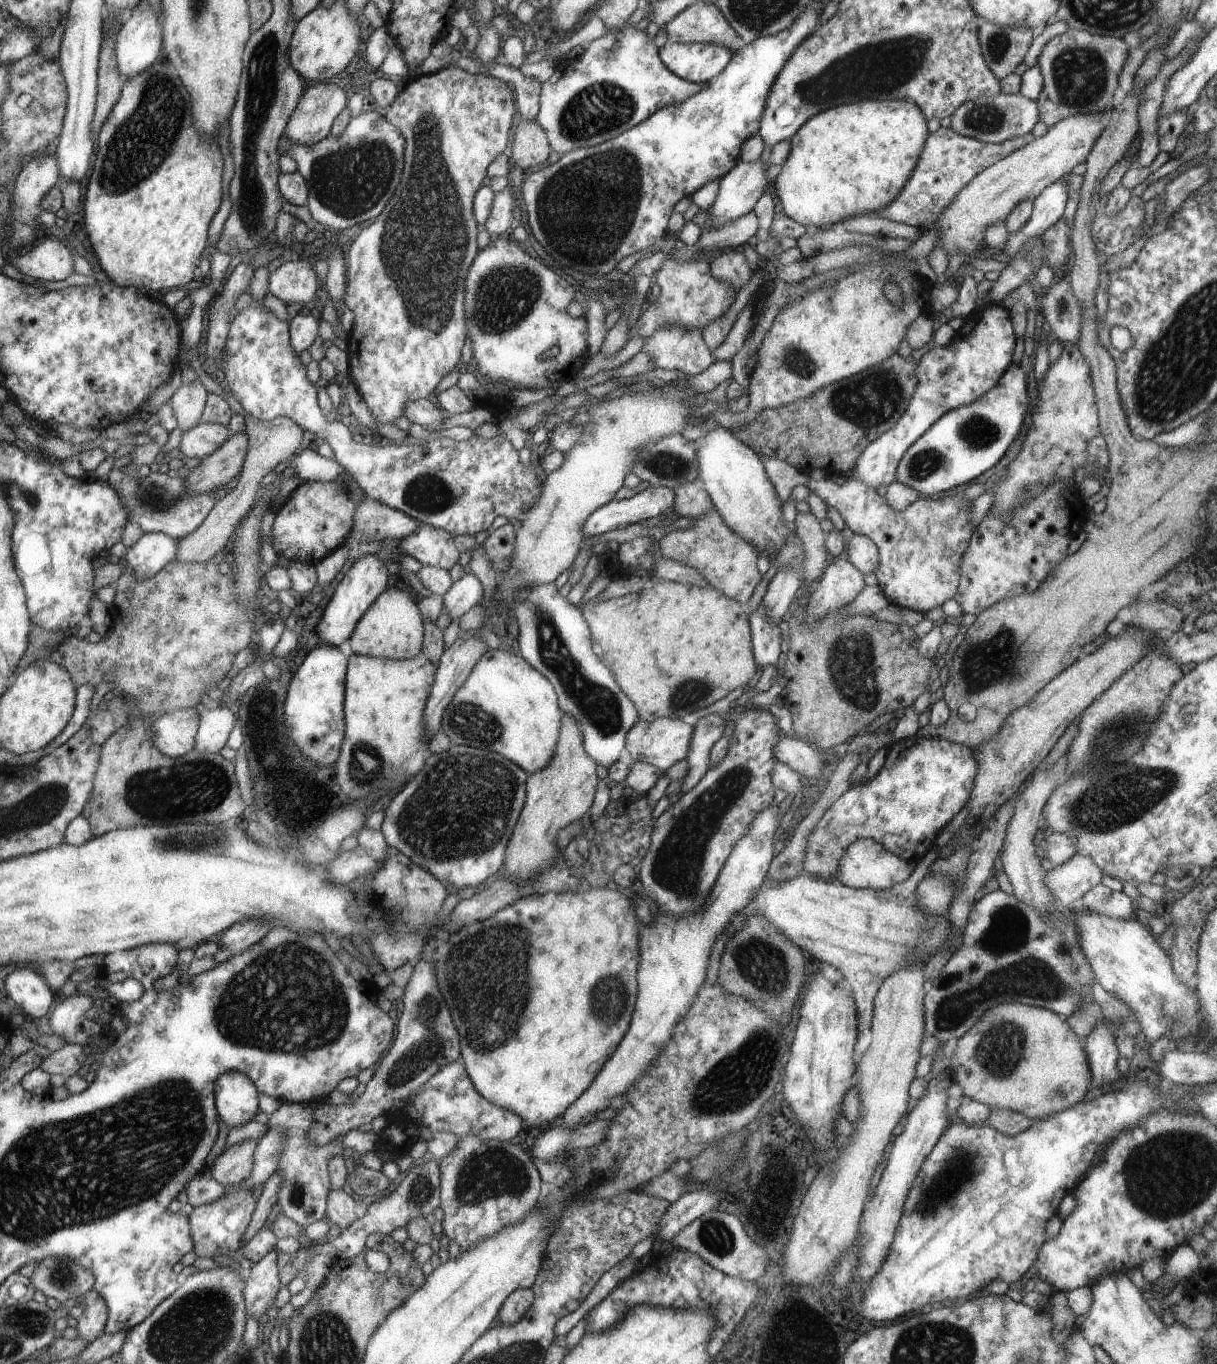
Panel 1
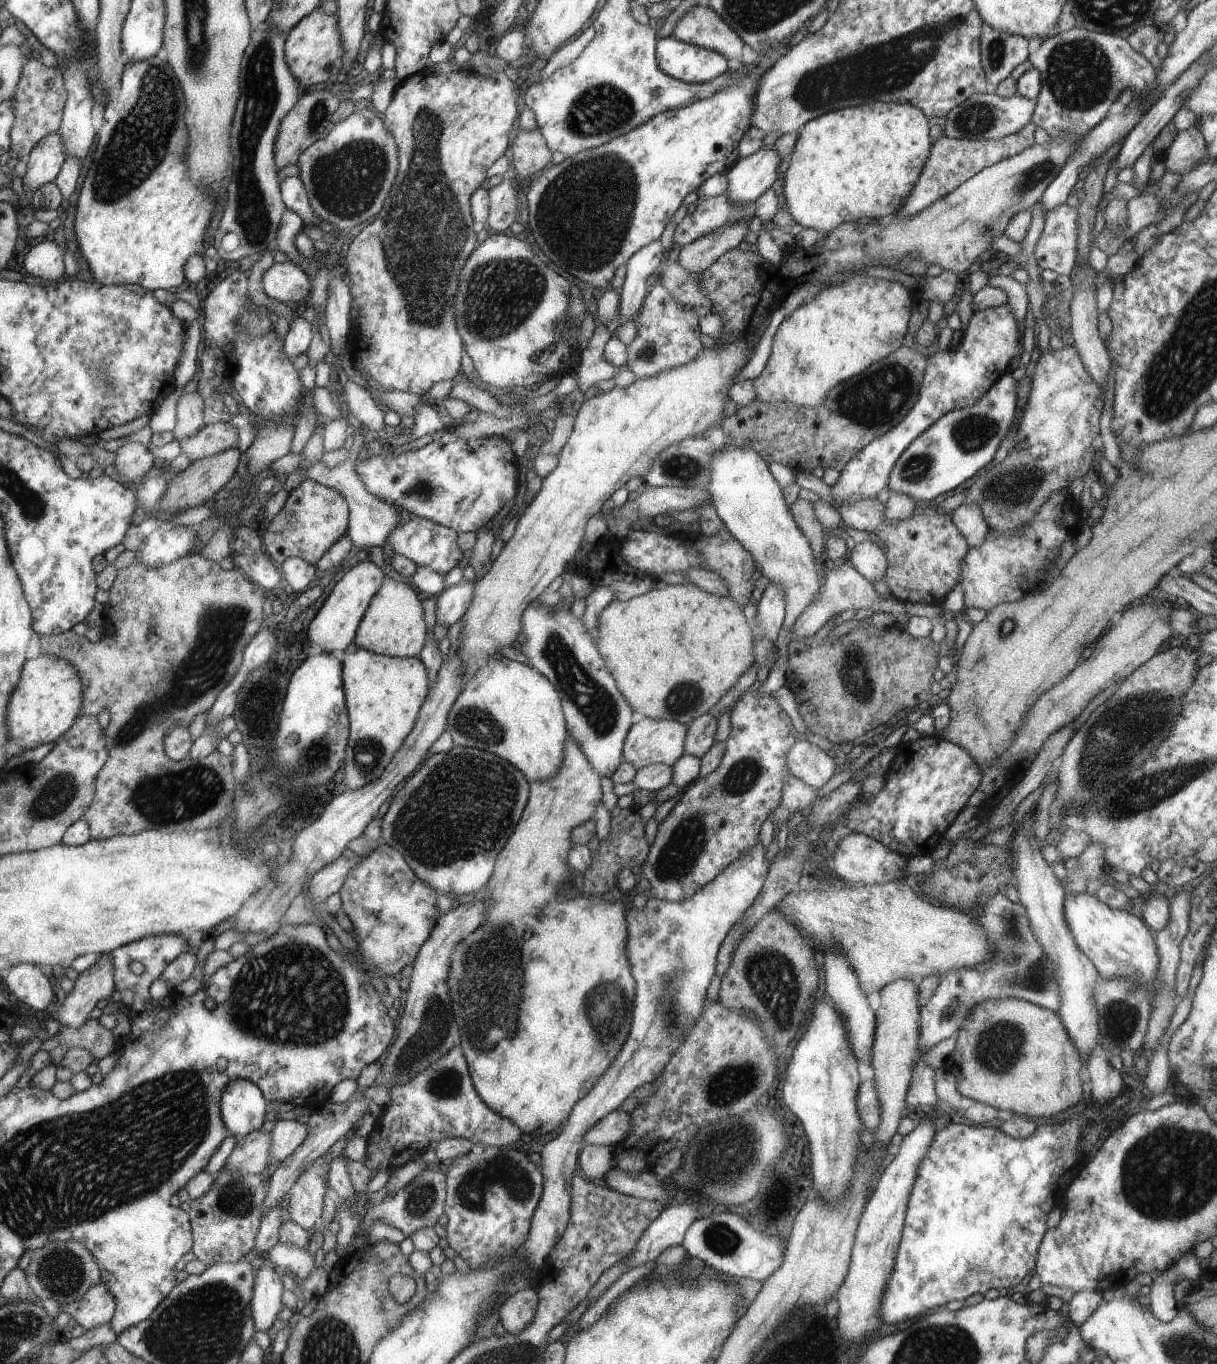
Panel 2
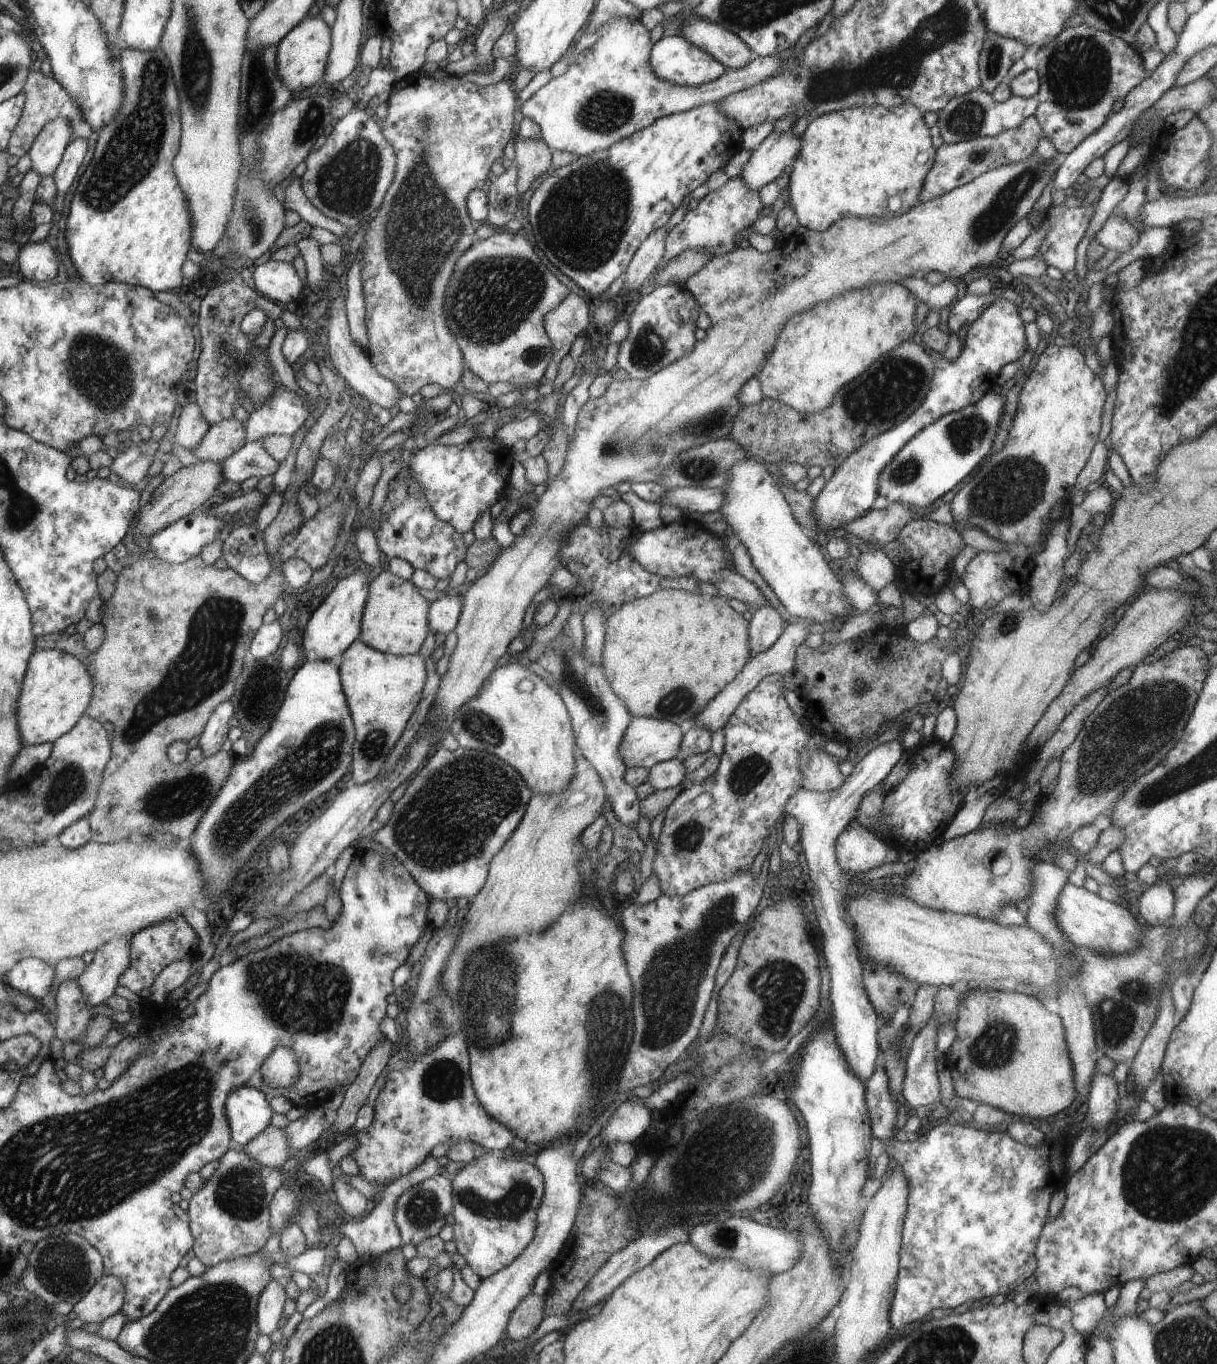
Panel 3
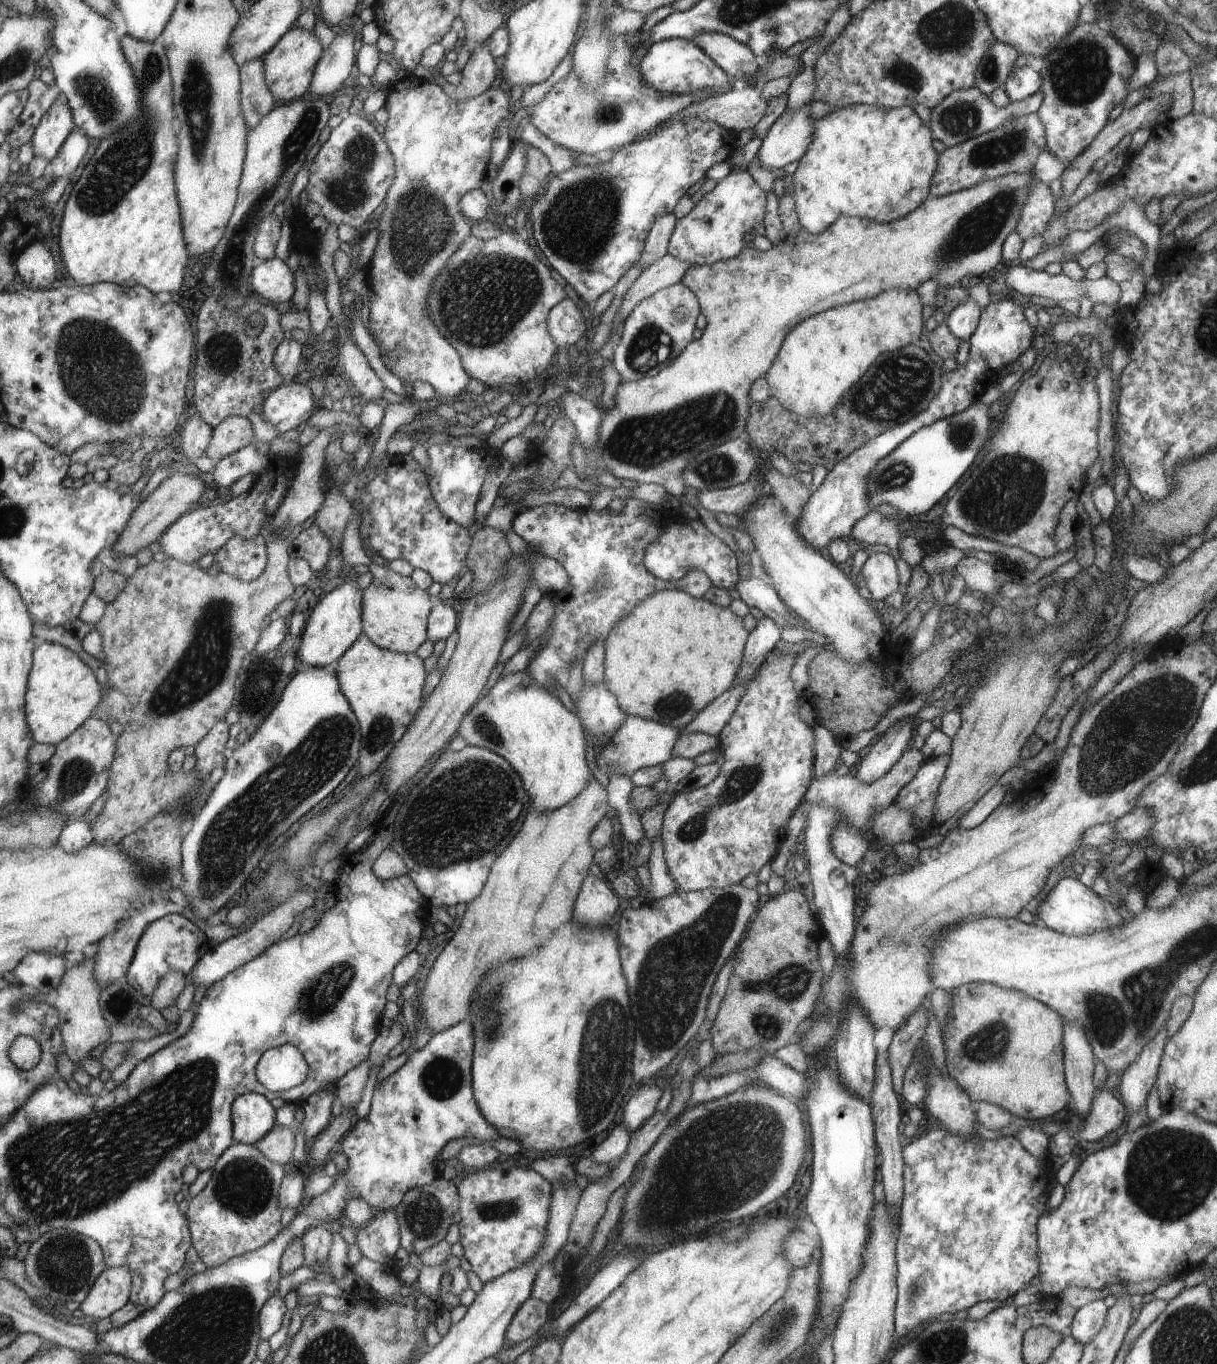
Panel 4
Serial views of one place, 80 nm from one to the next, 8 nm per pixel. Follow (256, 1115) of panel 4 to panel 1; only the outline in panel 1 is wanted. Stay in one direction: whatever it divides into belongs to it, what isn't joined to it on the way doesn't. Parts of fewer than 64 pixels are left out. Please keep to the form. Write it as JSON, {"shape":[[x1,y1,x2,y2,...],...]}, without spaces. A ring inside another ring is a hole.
{"shape":[[228,1070,217,1081,216,1108,218,1118,229,1130,234,1126,244,1126,260,1110,256,1084,248,1075]]}

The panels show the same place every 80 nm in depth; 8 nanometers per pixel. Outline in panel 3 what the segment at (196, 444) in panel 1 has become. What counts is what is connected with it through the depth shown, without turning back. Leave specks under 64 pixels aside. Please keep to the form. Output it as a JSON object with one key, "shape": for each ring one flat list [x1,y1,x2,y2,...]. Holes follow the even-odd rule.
{"shape":[[235,417,209,425,209,431,196,449,191,452,200,461,224,462,231,454,247,443,244,423]]}

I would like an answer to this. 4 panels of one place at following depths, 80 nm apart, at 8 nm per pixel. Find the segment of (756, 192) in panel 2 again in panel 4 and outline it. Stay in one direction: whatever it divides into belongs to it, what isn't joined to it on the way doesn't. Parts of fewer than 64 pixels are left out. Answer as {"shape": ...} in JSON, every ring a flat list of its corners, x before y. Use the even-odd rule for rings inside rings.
{"shape":[[810,103,785,111,772,123,757,152,761,167,776,170,800,160,813,139,816,119,810,116]]}

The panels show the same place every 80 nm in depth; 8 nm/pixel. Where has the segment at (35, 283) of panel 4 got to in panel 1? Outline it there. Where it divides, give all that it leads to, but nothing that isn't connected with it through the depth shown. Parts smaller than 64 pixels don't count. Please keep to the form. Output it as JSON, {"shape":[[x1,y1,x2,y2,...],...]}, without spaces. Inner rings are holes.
{"shape":[[42,237,32,250,21,256,12,254,12,266,20,273,38,281,63,281,72,275,72,252,62,244,62,240]]}

